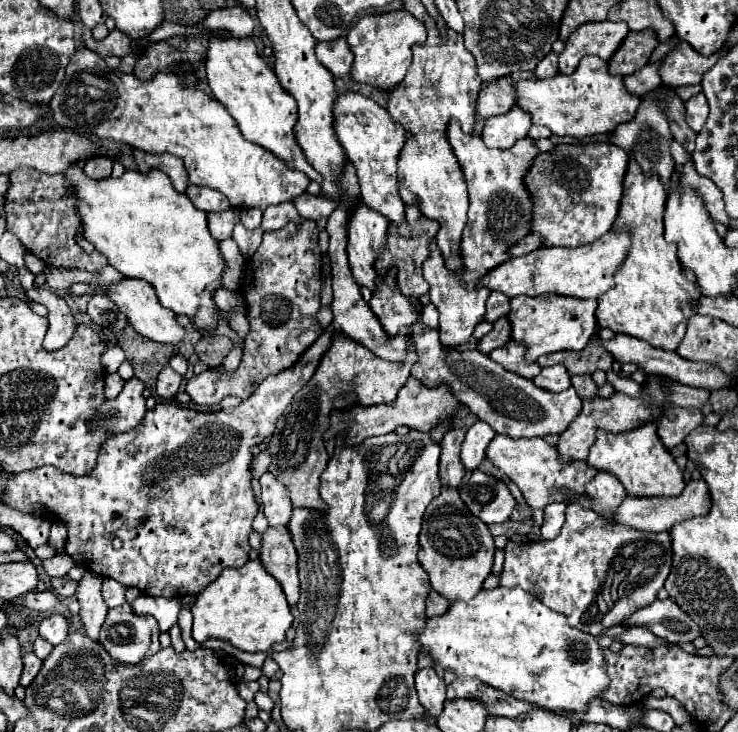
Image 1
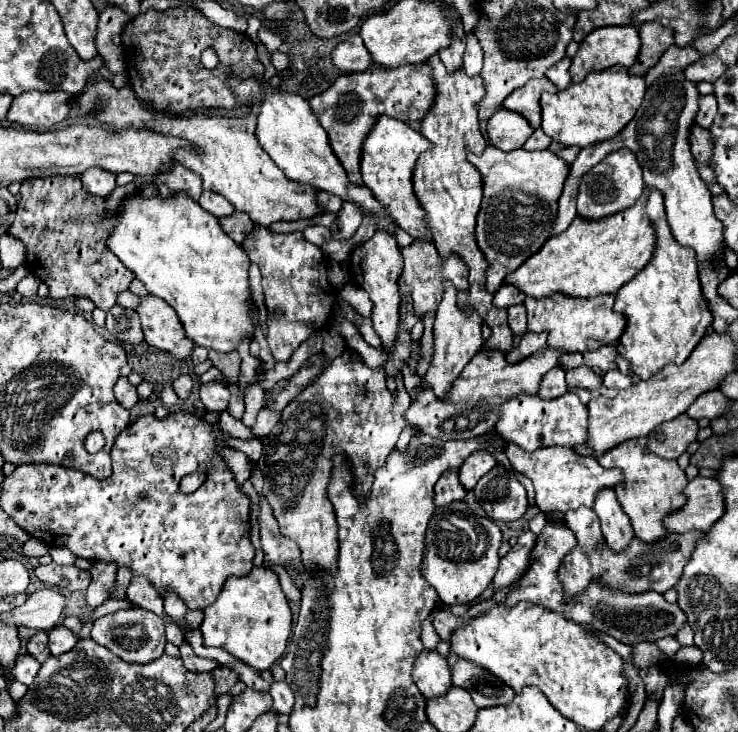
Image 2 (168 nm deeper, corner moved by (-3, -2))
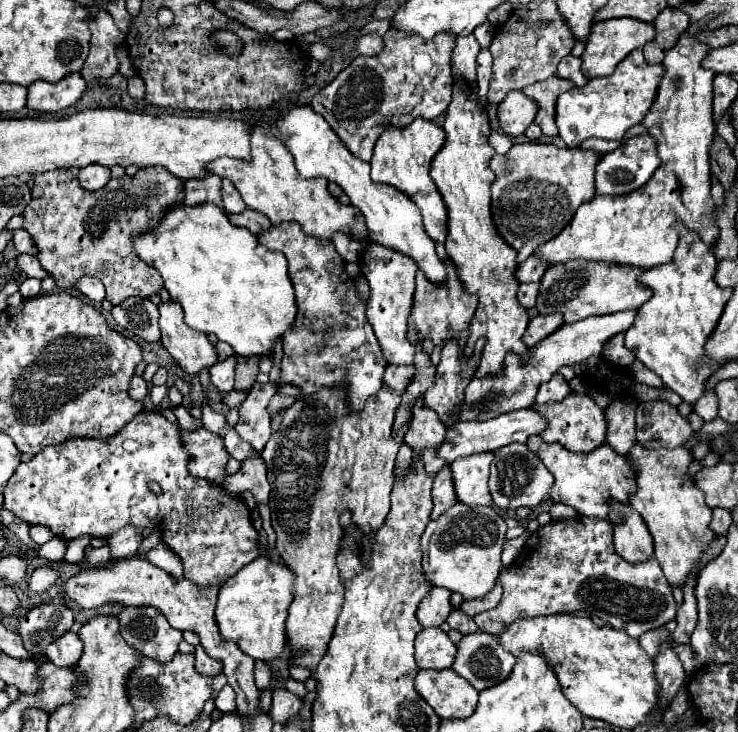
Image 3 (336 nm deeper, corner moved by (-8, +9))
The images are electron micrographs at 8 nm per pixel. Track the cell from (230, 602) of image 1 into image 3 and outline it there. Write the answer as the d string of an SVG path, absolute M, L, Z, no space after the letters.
M260 555L250 565L244 565L226 585L218 591L216 623L220 637L234 641L252 659L270 661L280 657L286 647L286 617L288 605L292 603L292 579L294 575L286 565L274 563Z

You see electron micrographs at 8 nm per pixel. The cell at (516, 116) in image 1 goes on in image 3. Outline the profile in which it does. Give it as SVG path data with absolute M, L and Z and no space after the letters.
M522 91L508 93L498 105L498 123L510 137L522 137L536 117L536 105Z

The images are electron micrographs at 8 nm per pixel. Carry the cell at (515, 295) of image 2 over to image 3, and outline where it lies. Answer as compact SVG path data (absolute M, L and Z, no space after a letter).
M528 257L524 263L516 267L514 277L518 283L538 283L544 271L546 271L546 265L542 265L542 261L538 261L536 257Z

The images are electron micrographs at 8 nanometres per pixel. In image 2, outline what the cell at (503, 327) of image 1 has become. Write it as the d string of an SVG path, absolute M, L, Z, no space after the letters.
M517 304L513 308L507 310L509 312L509 326L515 334L523 334L527 330L527 314L525 314L525 306Z

